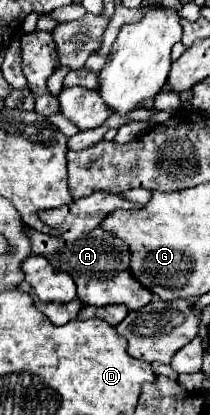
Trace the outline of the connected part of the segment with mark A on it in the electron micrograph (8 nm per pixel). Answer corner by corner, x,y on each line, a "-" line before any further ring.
94,191
92,195
82,197
66,207
40,211
40,219
48,221
52,229
58,229
58,237
28,231
28,239
32,243
30,255
44,255
50,261
56,259
56,271
66,271
74,277
78,299
84,305
104,307
112,303
124,303
128,309
134,311
150,303
150,291
144,291
142,285
138,285
136,279
130,275
126,243
100,229
102,219
118,207
136,209
140,205
128,203
118,195
106,195
106,191

